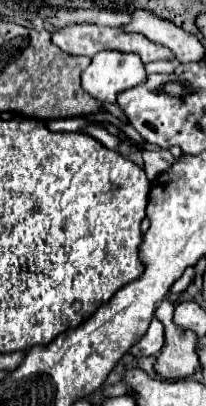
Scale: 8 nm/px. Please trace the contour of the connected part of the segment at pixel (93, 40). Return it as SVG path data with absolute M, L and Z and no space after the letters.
M68 24L60 30L56 30L52 34L52 42L62 48L66 54L72 54L72 56L94 56L102 50L122 50L122 52L134 52L142 58L144 64L148 62L154 62L154 60L164 60L164 58L170 58L170 50L162 48L160 44L156 42L150 42L148 38L140 36L140 34L128 34L124 32L122 28L108 28L108 26L96 26L96 24Z

